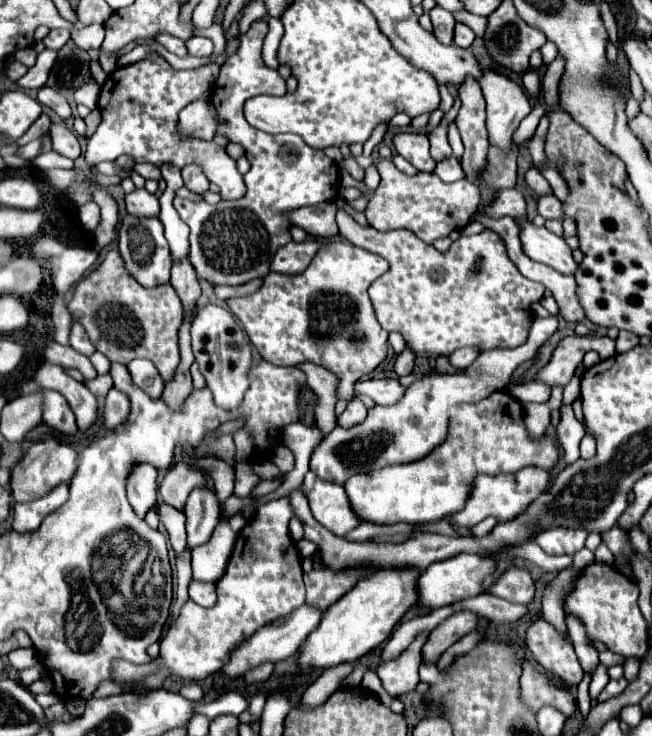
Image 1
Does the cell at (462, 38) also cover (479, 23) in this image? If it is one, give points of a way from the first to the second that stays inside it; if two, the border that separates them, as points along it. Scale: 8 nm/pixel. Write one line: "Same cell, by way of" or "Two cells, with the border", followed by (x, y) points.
Two cells, with the border (457, 23), (462, 22), (462, 24), (469, 26), (474, 31), (475, 37)

